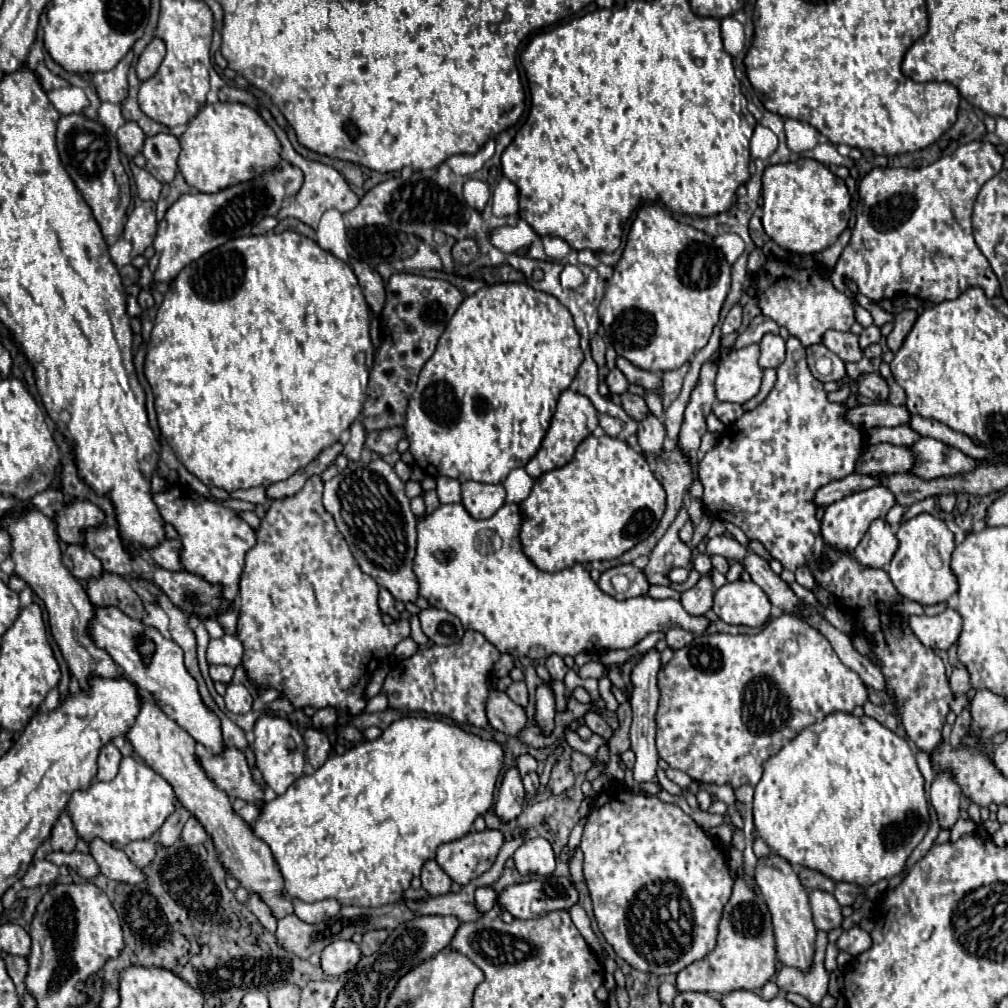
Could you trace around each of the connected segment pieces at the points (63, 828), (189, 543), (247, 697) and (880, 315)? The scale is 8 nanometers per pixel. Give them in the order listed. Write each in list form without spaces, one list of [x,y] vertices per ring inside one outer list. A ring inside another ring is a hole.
[[[66,813],[60,815],[60,819],[56,821],[48,841],[50,841],[54,851],[64,851],[64,853],[72,853],[74,851],[76,841],[78,841],[78,833],[76,833],[76,829],[72,825],[70,815],[66,815]]]
[[[170,485],[160,493],[152,493],[154,503],[166,523],[170,523],[182,541],[182,567],[190,573],[196,573],[210,583],[220,583],[224,587],[222,595],[234,603],[238,597],[238,581],[244,569],[244,555],[256,543],[254,531],[250,525],[238,515],[238,511],[224,507],[222,503],[214,503],[188,487]]]
[[[230,683],[226,687],[224,701],[226,701],[226,709],[232,713],[248,713],[252,709],[252,695],[244,685]]]
[[[874,303],[874,305],[870,305],[870,307],[868,307],[868,311],[870,311],[870,315],[872,315],[872,319],[874,319],[874,325],[876,325],[876,327],[882,327],[884,323],[888,323],[888,321],[892,321],[892,319],[894,319],[890,313],[886,313],[884,309],[880,309],[876,303]]]

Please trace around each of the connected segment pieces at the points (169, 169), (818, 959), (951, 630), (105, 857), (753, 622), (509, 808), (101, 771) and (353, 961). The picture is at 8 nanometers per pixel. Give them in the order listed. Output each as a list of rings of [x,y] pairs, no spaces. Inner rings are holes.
[[[154,135],[144,141],[146,149],[146,171],[160,183],[170,183],[178,171],[176,159],[180,155],[180,143],[174,135]]]
[[[818,931],[816,951],[814,951],[812,965],[810,965],[806,971],[782,967],[782,971],[778,973],[776,985],[778,985],[784,993],[788,993],[788,991],[800,993],[800,995],[804,995],[808,1001],[820,1003],[822,997],[828,993],[828,973],[826,973],[826,969],[824,969],[826,945],[828,945],[828,933],[826,933],[826,931]]]
[[[950,607],[934,617],[910,615],[908,621],[920,643],[930,649],[948,651],[952,645],[958,645],[958,637],[962,633],[962,617]]]
[[[94,837],[88,841],[90,855],[96,859],[102,875],[114,881],[124,881],[124,883],[142,883],[144,875],[142,871],[130,863],[128,855],[122,849],[112,847],[110,843]]]
[[[734,581],[718,589],[718,601],[714,593],[712,609],[728,625],[762,627],[770,617],[772,603],[754,581]]]
[[[510,769],[504,779],[502,785],[498,789],[498,797],[496,797],[496,805],[494,805],[494,813],[502,823],[508,823],[512,819],[516,819],[522,813],[522,805],[524,805],[524,787],[522,787],[522,777],[518,775],[518,769]]]
[[[114,743],[104,745],[102,751],[100,751],[100,757],[98,757],[98,775],[96,775],[96,779],[98,781],[110,781],[110,779],[114,779],[116,773],[118,773],[120,759],[122,759],[122,755],[116,749]]]
[[[342,941],[340,943],[330,943],[322,951],[322,971],[330,977],[344,975],[346,971],[354,969],[360,961],[360,949],[352,941]]]

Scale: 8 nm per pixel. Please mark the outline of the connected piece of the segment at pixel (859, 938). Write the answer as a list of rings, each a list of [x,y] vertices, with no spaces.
[[[852,927],[852,929],[844,931],[844,933],[838,937],[838,941],[836,941],[838,951],[846,951],[846,953],[850,953],[850,955],[854,955],[854,957],[860,955],[860,953],[864,953],[870,945],[872,945],[870,935],[868,935],[866,931],[862,931],[860,927]]]

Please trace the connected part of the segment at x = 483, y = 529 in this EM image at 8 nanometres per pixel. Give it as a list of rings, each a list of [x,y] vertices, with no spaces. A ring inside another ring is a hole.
[[[460,503],[440,505],[434,513],[426,515],[418,523],[418,547],[414,559],[414,573],[420,581],[420,595],[430,601],[432,607],[444,609],[456,615],[466,629],[482,633],[500,653],[510,653],[514,657],[546,659],[552,653],[576,657],[578,653],[602,653],[608,649],[630,649],[640,643],[646,635],[654,631],[666,633],[672,627],[688,629],[702,635],[708,627],[708,617],[688,615],[680,601],[674,599],[652,599],[634,597],[626,601],[616,601],[614,597],[600,591],[590,573],[576,563],[572,569],[562,569],[556,573],[540,571],[526,555],[520,543],[520,507],[516,503],[506,503],[490,519],[474,519]]]

